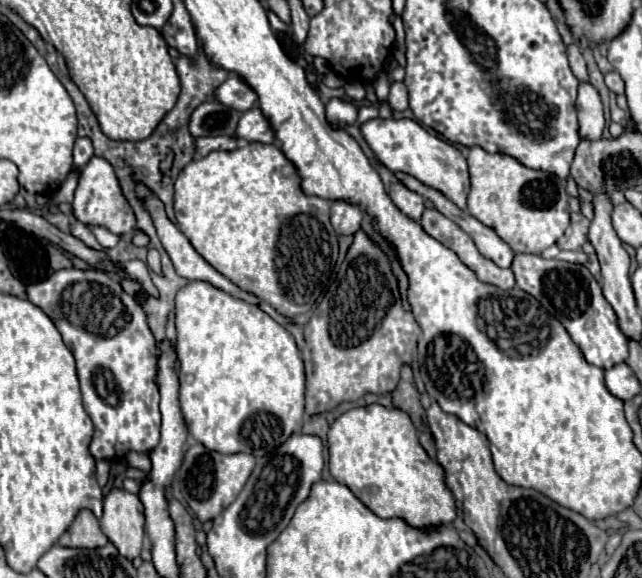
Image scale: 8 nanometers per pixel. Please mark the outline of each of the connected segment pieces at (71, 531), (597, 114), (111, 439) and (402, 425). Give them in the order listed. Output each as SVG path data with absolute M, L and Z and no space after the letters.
M82 509L74 523L68 527L68 531L60 537L58 541L62 547L86 547L86 549L94 549L94 547L102 547L108 543L106 535L100 529L98 519L94 517L92 511Z
M580 83L576 111L580 121L580 135L584 139L600 139L604 129L604 115L600 95L592 83Z
M62 269L42 283L26 285L28 299L40 307L60 331L66 347L76 359L80 389L84 409L94 423L94 437L90 443L90 453L96 459L124 457L130 449L146 453L154 449L160 441L160 411L158 411L158 385L156 385L156 361L158 347L156 339L146 323L146 313L128 295L122 285L102 271L80 271Z
M378 403L368 407L356 407L340 415L328 431L328 469L332 477L346 485L374 515L382 519L398 517L406 521L414 529L432 531L434 527L448 525L456 519L456 503L454 495L446 485L446 473L438 461L430 459L428 453L422 449L416 429L400 409L386 409Z

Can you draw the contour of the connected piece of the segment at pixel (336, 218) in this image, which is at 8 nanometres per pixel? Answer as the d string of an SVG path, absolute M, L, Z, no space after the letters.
M338 199L332 203L332 225L338 235L354 235L362 223L362 209L354 203Z

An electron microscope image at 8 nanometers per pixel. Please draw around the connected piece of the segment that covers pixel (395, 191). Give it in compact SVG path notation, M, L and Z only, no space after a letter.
M392 183L390 191L388 191L392 203L412 221L420 221L420 215L424 211L424 197L406 189L406 185L402 183Z

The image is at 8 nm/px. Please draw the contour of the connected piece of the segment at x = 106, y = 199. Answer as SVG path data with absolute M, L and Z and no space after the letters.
M92 157L88 161L88 165L82 169L80 179L78 179L78 187L74 193L74 217L82 223L90 223L90 225L102 225L108 231L112 231L114 235L124 235L130 233L134 229L134 215L126 203L126 199L122 197L120 185L118 185L118 177L112 169L112 165L102 159L102 157Z

